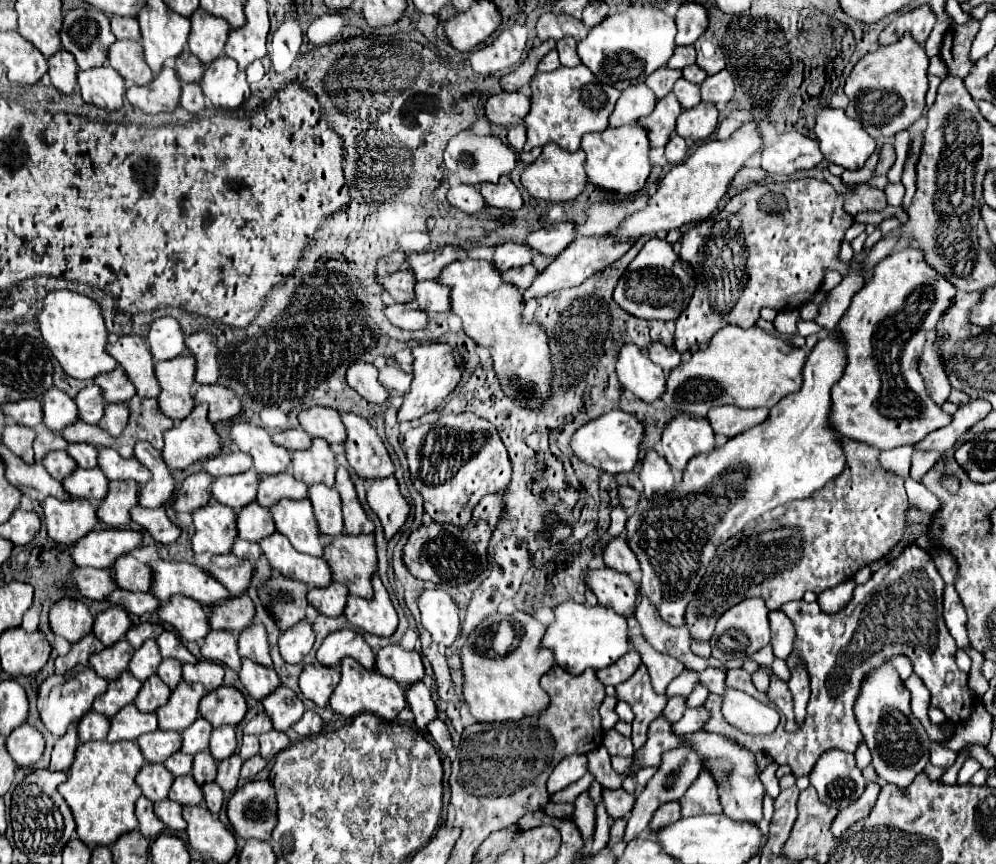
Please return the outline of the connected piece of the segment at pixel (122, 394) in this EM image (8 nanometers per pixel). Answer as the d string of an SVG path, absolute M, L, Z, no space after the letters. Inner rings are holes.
M117 368L113 372L107 372L107 374L99 374L95 378L95 382L103 388L105 402L125 404L127 398L135 396L135 386L131 386L131 380L127 378L127 374L123 374L121 368Z

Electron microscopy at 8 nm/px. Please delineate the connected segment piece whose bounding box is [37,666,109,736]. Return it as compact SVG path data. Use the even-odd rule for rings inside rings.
M77 666L73 678L69 678L69 676L59 678L57 676L55 686L47 686L47 678L45 678L43 684L39 686L39 692L37 692L37 708L39 708L39 714L41 714L41 720L43 720L45 728L53 736L63 736L71 722L81 720L83 714L87 714L91 710L93 700L107 690L107 684L109 682L99 678L95 674L95 670L91 670L89 666ZM47 688L49 688L49 692L47 692Z

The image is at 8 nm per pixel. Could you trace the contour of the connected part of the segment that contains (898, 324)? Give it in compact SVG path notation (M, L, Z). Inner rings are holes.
M905 246L899 252L889 254L873 268L873 278L853 296L847 316L839 324L845 336L849 364L843 378L831 388L831 426L835 426L841 436L865 442L877 450L889 450L903 444L917 444L929 432L951 422L951 416L925 392L917 362L927 342L927 334L935 330L941 314L951 306L955 292L955 286L951 286L947 278L941 278L941 274L935 274L935 270L927 266L923 250L915 246Z

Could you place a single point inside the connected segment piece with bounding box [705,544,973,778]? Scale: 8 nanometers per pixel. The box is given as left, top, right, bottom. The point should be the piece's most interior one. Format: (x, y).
(900, 610)

